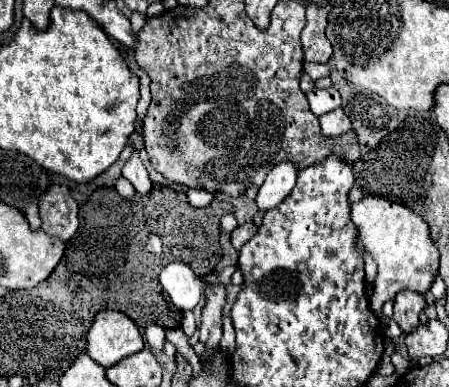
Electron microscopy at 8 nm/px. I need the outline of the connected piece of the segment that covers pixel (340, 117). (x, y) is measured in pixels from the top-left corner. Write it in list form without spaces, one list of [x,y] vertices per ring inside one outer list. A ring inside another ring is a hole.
[[[334,109],[326,115],[322,115],[320,125],[322,125],[322,133],[326,137],[336,137],[336,135],[342,135],[342,133],[352,129],[352,123],[350,123],[350,119],[346,117],[346,113],[342,109]]]

